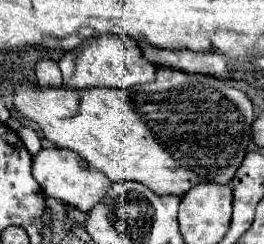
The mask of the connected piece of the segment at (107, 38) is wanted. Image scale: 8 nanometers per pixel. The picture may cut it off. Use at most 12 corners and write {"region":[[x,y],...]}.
{"region":[[88,39],[58,61],[64,89],[134,87],[156,67],[134,39]]}

